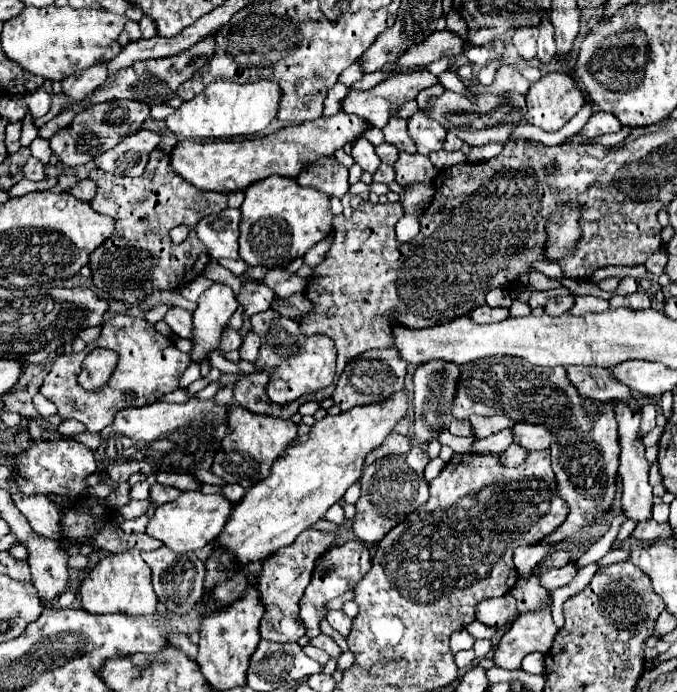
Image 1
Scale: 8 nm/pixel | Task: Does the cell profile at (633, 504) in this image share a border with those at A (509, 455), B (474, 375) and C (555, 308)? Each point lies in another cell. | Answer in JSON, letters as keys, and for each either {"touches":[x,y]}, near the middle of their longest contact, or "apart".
{"A":"apart","B":{"touches":[619,436]},"C":"apart"}

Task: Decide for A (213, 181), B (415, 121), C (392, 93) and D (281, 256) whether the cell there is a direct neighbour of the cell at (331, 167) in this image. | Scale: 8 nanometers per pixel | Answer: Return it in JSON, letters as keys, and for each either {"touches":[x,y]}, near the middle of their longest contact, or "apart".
{"A":{"touches":[313,162]},"B":"apart","C":"apart","D":{"touches":[312,187]}}

